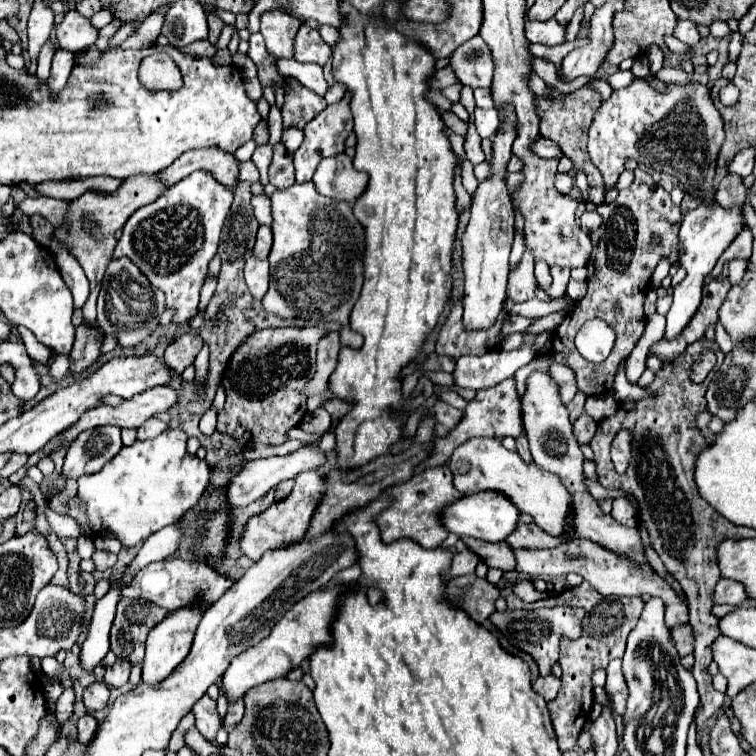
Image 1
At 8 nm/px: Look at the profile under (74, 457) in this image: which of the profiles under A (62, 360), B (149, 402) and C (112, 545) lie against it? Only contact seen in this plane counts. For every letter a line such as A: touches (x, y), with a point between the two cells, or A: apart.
A: apart
B: touches (89, 430)
C: apart

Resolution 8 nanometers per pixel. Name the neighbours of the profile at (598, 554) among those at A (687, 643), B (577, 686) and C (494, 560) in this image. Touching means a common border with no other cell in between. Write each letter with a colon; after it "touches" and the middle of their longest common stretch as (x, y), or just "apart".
A: touches (679, 626)
B: touches (608, 595)
C: touches (513, 557)

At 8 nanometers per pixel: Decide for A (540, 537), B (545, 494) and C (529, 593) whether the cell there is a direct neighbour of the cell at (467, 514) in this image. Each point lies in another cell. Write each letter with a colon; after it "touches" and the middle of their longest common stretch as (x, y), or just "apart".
A: touches (514, 527)
B: touches (498, 494)
C: apart

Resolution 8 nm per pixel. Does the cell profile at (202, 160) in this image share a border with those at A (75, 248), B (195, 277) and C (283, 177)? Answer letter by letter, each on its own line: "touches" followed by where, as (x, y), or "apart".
A: touches (161, 180)
B: touches (206, 174)
C: apart

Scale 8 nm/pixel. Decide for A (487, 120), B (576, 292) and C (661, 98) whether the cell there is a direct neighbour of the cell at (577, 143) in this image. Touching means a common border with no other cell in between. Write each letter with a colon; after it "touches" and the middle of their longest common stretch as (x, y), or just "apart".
A: apart
B: apart
C: touches (587, 148)

